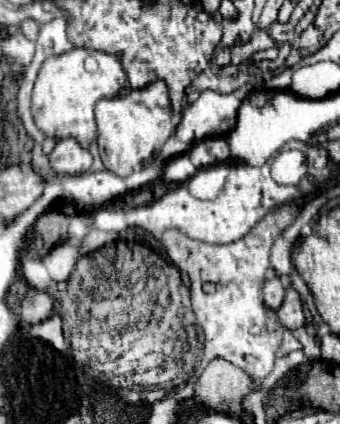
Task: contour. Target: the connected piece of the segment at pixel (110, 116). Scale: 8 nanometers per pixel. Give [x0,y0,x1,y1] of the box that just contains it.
[94,79,174,177]

